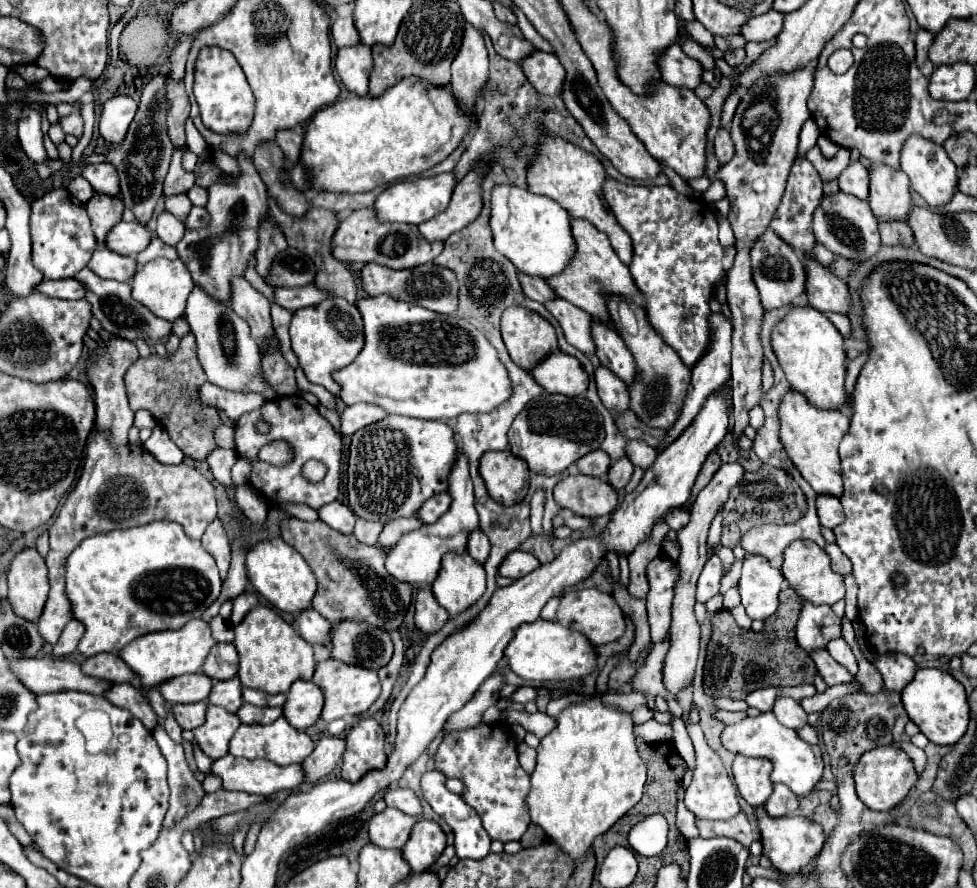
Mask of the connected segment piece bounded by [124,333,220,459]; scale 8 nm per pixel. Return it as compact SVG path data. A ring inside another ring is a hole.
M192 333L180 339L180 347L174 355L150 355L146 359L140 357L124 375L130 409L150 411L154 419L166 429L170 439L184 451L186 457L192 459L204 459L216 447L212 429L220 425L218 411L214 407L202 405L198 397L198 389L204 381L206 375L196 359L196 341Z

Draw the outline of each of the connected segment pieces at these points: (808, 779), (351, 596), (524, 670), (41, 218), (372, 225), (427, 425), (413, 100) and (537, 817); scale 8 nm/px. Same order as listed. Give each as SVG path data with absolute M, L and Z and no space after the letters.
M772 711L760 713L758 717L748 717L736 725L728 725L722 733L722 745L732 753L770 759L774 765L772 781L788 785L796 797L808 797L810 793L814 793L816 783L824 775L824 761L820 747L802 741L794 729L780 725L778 719L772 715Z
M296 517L280 523L282 539L292 545L312 567L318 579L318 593L312 607L330 623L354 621L380 627L384 631L400 629L408 605L412 601L412 587L388 575L384 561L386 553L380 547L360 543L354 535L342 535L324 521L300 521Z
M536 619L534 623L520 625L516 629L514 639L506 647L504 655L508 657L508 667L516 675L520 675L522 679L540 681L540 683L582 679L598 667L598 655L592 643L584 639L584 635L556 621L544 621L544 619Z
M66 189L48 191L46 195L34 201L30 229L32 229L32 259L34 265L42 271L44 279L74 277L88 265L92 253L98 249L84 203L72 199L72 195L68 195Z
M374 207L372 209L358 209L342 223L338 225L334 233L334 257L342 263L380 263L392 269L412 269L424 263L434 261L440 251L444 249L444 243L428 243L426 239L420 239L418 227L406 225L406 223L380 223L376 219Z
M388 415L380 423L368 425L352 435L350 443L350 461L348 461L348 503L356 517L378 521L378 523L390 523L398 517L414 517L416 511L426 501L426 495L422 487L428 487L428 491L446 491L448 489L448 475L456 463L458 455L458 443L452 427L444 421L424 421L424 419L412 419L402 415Z
M408 77L400 79L394 87L390 87L380 97L358 97L350 95L342 101L336 101L324 109L320 109L306 129L306 139L302 145L302 159L304 165L312 169L312 189L322 191L344 191L344 193L358 193L370 191L374 187L384 187L398 179L408 179L420 175L448 155L464 141L464 137L474 131L480 115L466 111L464 105L458 103L456 95L448 87L432 87L422 79Z
M600 697L570 705L556 721L556 729L536 749L538 765L526 803L532 823L540 825L564 855L580 863L592 851L592 841L640 801L646 767L632 735L632 717L602 705Z

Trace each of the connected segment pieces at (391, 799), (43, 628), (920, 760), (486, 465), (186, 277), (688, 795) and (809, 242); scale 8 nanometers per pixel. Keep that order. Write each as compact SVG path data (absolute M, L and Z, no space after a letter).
M390 789L384 795L384 801L388 807L396 807L396 809L400 809L416 819L422 817L422 803L414 795L414 791L410 791L410 789Z
M94 433L86 463L78 483L68 495L58 519L50 527L50 553L46 557L48 579L50 579L50 597L44 607L42 617L38 619L38 631L46 643L56 643L64 625L72 619L72 603L66 597L64 581L64 563L72 549L86 537L108 533L112 529L130 529L146 525L150 521L166 519L176 521L192 539L200 539L208 523L216 517L216 497L210 481L190 465L162 465L158 463L144 447L126 445L120 449L110 447L108 435Z
M902 743L900 747L902 747L902 749L908 753L908 757L912 759L912 763L914 763L914 767L916 767L916 773L922 775L924 767L926 767L926 753L924 753L922 749L914 747L912 743Z
M510 451L486 453L480 459L480 475L488 493L498 503L520 503L528 493L528 465Z
M154 259L152 263L146 263L136 271L132 277L132 297L146 305L154 315L174 321L184 313L186 299L194 289L194 281L190 277L190 271L184 267L180 259L168 261L168 259Z
M688 683L678 695L676 695L676 701L678 705L684 709L684 725L688 729L688 735L694 743L694 749L696 749L696 771L694 771L694 777L692 777L692 783L690 787L686 789L684 793L684 805L688 811L692 811L698 819L732 819L740 813L740 805L738 805L738 799L736 799L736 789L720 761L720 757L708 747L706 739L704 739L704 733L700 729L698 723L688 723L688 713L690 713L690 705L692 705L692 683Z
M796 157L794 165L790 169L790 175L788 175L788 185L786 185L782 203L778 205L770 227L772 227L772 231L776 231L776 235L780 235L780 239L784 239L790 247L794 247L804 257L814 253L816 237L814 237L814 231L812 231L812 215L814 215L816 207L820 207L820 197L824 197L820 175L806 161L806 157Z

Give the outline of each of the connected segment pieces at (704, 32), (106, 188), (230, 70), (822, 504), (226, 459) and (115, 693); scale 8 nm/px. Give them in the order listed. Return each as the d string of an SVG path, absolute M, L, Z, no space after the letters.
M697 20L686 21L685 28L699 44L715 47L713 35Z
M96 163L96 165L88 165L82 171L82 177L88 179L88 183L92 185L92 189L100 195L112 195L112 197L120 197L120 181L118 181L118 173L110 163Z
M204 47L196 59L194 95L200 105L202 121L208 129L220 135L244 135L254 119L254 95L248 87L236 57L220 47Z
M818 495L816 507L818 507L818 517L820 517L822 527L834 529L834 527L838 527L844 521L844 511L842 511L840 501L836 497Z
M216 447L214 453L210 453L206 457L206 463L212 469L214 479L218 479L224 485L234 485L230 481L230 469L232 469L234 461L236 461L236 453L232 449L220 449L220 447Z
M120 683L120 685L114 685L108 693L106 693L106 699L110 703L114 703L116 707L122 707L122 709L128 709L134 717L138 717L144 727L148 731L154 731L156 729L156 723L158 723L158 715L156 711L152 709L152 705L148 703L148 699L130 683Z

